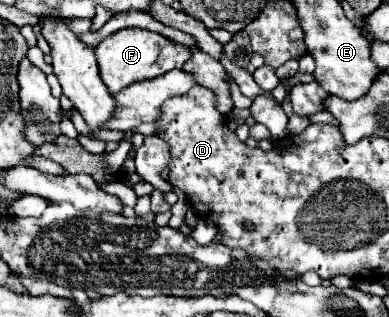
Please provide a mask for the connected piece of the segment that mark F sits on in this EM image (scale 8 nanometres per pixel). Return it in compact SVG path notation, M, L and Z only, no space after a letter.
M142 28L118 30L96 46L96 60L100 66L102 82L114 94L134 82L140 82L146 78L156 78L174 68L182 68L182 62L186 62L188 56L190 56L190 50L186 46L172 42L172 40L164 38L162 34L142 30Z

